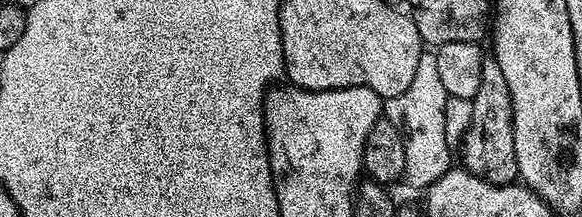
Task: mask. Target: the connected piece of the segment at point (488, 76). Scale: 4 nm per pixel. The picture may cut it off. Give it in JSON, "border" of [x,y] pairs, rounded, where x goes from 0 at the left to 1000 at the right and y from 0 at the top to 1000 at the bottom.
{"border":[[[845,253],[830,272],[823,346],[823,419],[813,442],[808,585],[789,654],[790,756],[806,797],[828,816],[852,853],[878,853],[890,829],[885,733],[885,641],[881,636],[881,479],[878,419],[871,419],[871,364],[857,290]]]}

